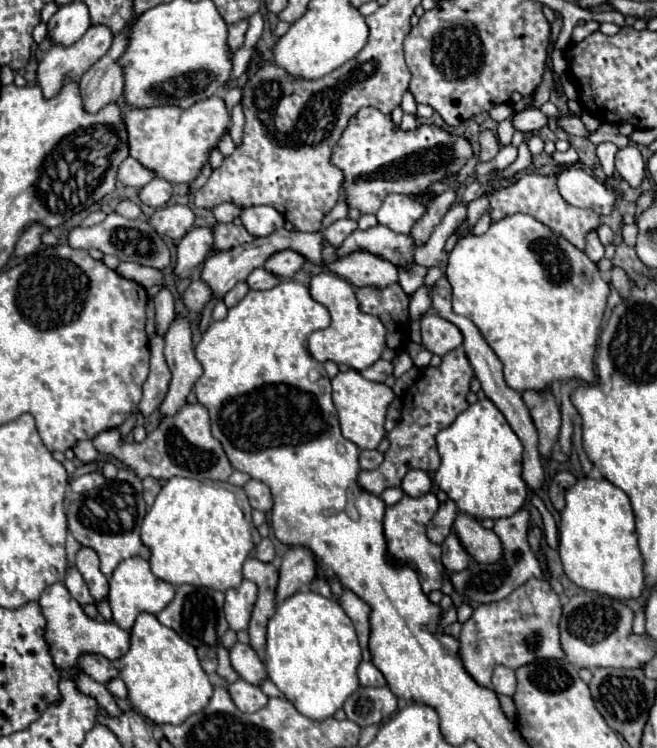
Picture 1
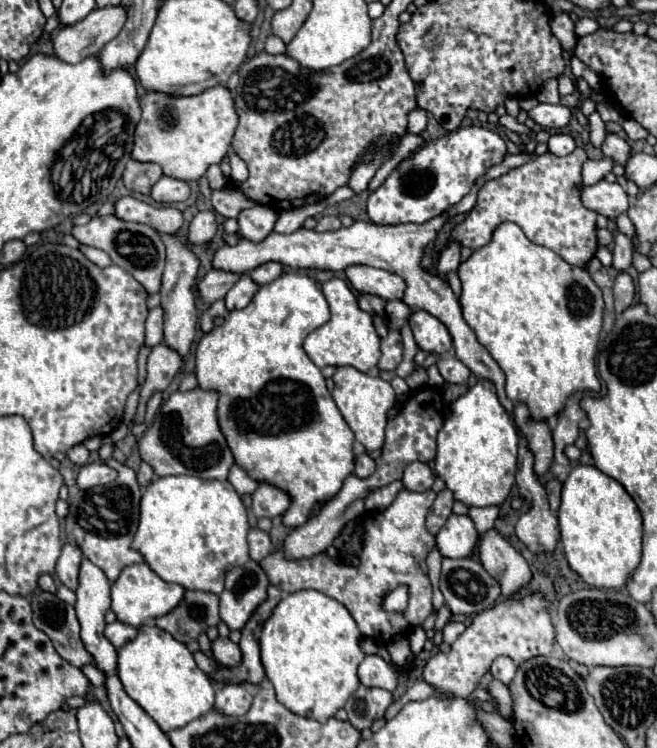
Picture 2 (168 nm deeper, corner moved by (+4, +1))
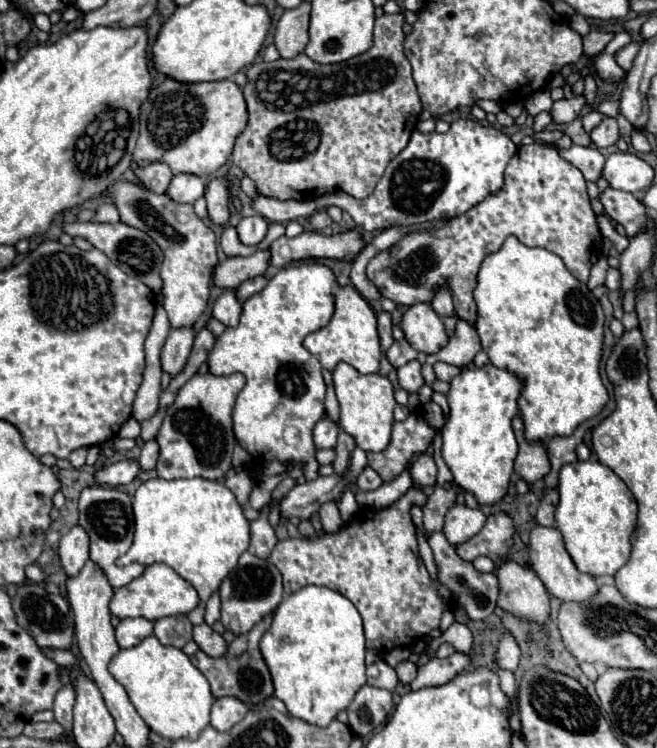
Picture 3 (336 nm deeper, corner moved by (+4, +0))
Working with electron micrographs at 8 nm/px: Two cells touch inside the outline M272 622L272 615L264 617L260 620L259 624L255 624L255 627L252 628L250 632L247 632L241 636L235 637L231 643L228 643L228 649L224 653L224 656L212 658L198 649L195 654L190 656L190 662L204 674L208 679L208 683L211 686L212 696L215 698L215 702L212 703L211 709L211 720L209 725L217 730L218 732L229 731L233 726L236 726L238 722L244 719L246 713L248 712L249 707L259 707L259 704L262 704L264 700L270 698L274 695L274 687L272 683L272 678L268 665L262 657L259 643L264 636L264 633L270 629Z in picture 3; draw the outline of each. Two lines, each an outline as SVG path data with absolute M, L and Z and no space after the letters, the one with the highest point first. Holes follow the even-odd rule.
M272 615L264 617L259 624L255 624L250 632L235 637L228 643L228 649L224 656L212 658L198 649L190 656L190 662L204 674L211 686L212 696L215 699L234 697L241 703L251 707L259 707L264 700L274 695L274 687L268 665L262 657L259 643L264 633L270 629Z
M230 696L215 699L215 702L212 703L209 725L218 732L229 731L244 719L249 707L249 705L241 703L237 698Z

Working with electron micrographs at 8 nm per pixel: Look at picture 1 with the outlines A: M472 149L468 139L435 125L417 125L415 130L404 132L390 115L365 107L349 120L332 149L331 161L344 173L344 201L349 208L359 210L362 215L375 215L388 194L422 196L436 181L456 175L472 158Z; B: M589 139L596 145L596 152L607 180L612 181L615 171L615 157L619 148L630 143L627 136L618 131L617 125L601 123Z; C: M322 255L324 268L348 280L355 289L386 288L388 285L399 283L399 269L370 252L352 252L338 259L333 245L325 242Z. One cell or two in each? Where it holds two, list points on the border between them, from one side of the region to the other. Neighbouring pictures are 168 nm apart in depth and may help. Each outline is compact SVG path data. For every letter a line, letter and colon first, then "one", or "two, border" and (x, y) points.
A: one
B: two, border (596, 145), (601, 141), (611, 140), (619, 147)
C: one

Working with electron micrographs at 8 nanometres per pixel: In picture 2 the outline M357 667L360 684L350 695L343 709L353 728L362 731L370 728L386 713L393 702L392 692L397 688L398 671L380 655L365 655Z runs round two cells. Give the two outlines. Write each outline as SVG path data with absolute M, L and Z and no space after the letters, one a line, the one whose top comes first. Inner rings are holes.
M365 655L357 667L360 684L370 688L380 688L395 691L397 688L398 671L380 655Z
M359 685L343 707L347 721L358 731L370 728L376 719L384 717L386 709L393 702L392 694L385 689Z

